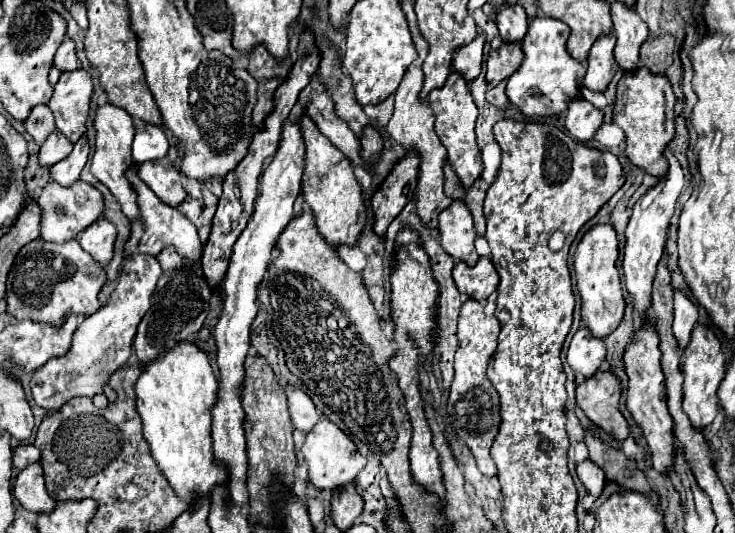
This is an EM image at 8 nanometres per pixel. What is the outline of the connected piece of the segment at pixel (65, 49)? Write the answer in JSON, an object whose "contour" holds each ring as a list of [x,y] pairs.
{"contour":[[[66,38],[60,48],[56,50],[54,56],[54,66],[62,72],[66,70],[76,70],[78,68],[78,58],[76,58],[76,50],[74,50],[74,42],[70,38]]]}

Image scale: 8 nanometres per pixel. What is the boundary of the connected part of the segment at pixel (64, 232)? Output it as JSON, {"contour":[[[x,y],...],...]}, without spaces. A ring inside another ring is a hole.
{"contour":[[[82,180],[74,182],[72,186],[60,186],[56,182],[50,182],[48,186],[44,186],[44,190],[36,198],[36,202],[42,210],[40,238],[44,242],[56,242],[56,244],[64,244],[72,238],[76,238],[82,230],[92,226],[102,216],[102,210],[104,210],[102,194],[92,184],[86,184]]]}

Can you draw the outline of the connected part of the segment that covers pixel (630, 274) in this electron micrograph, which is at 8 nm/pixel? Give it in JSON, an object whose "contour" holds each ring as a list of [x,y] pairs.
{"contour":[[[666,150],[666,158],[670,162],[670,170],[664,178],[660,178],[660,184],[650,188],[634,206],[632,218],[626,228],[626,246],[624,246],[624,278],[626,278],[626,290],[630,292],[634,300],[634,310],[640,314],[642,322],[648,320],[648,308],[650,308],[650,294],[652,294],[652,282],[656,278],[656,266],[664,254],[664,246],[668,240],[668,226],[670,218],[676,208],[676,200],[680,196],[680,190],[684,186],[684,172],[678,160],[672,156],[670,150]]]}

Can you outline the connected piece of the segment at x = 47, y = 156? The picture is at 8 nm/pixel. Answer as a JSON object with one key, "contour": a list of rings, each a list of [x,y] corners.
{"contour":[[[58,130],[48,136],[48,140],[40,146],[40,164],[42,166],[54,166],[56,162],[64,160],[72,152],[72,142],[64,138]]]}

